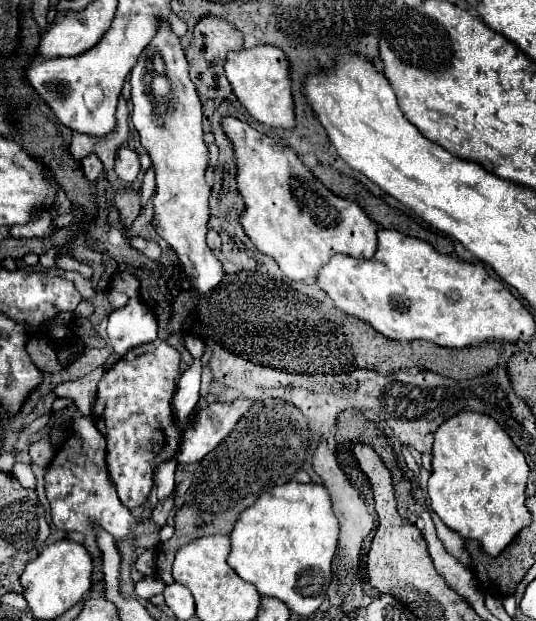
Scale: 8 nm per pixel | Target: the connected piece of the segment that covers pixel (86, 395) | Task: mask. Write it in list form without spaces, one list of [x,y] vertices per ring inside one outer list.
[[[104,365],[96,367],[92,373],[84,375],[84,377],[74,380],[66,381],[62,385],[56,387],[56,395],[58,397],[70,397],[76,401],[78,409],[90,417],[90,409],[92,409],[92,403],[94,403],[94,397],[96,397],[96,387],[98,387],[98,381],[102,379],[104,375]]]

